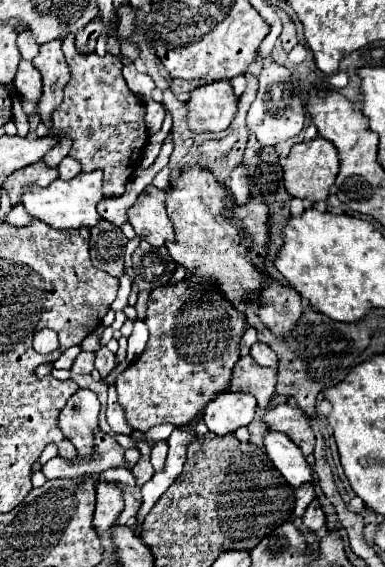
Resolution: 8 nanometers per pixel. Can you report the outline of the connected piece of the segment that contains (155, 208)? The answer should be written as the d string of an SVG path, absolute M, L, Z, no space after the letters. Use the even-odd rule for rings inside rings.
M148 186L128 212L128 222L132 224L134 232L156 248L164 246L166 240L174 240L174 228L166 214L164 198L164 190Z

